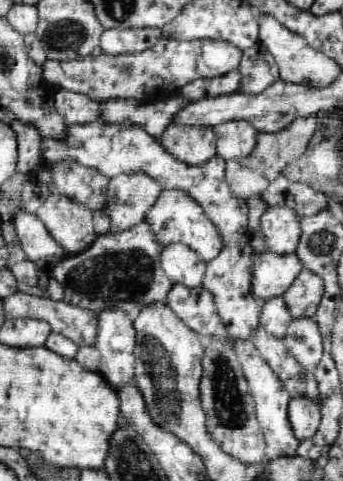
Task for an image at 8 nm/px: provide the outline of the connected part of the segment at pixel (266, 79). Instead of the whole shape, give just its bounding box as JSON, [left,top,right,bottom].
[236,49,281,96]

